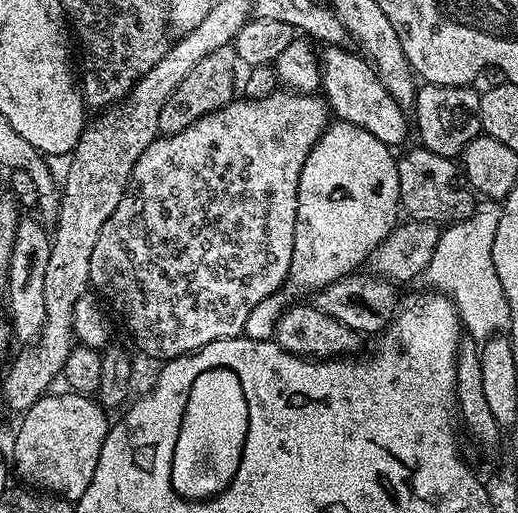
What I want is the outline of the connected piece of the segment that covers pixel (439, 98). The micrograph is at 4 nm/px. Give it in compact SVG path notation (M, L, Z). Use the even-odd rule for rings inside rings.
M421 83L416 90L416 102L414 113L416 112L416 126L414 122L414 132L420 135L419 143L426 150L434 154L442 154L449 158L459 157L464 147L481 135L480 126L480 92L472 86L442 86L441 84Z

